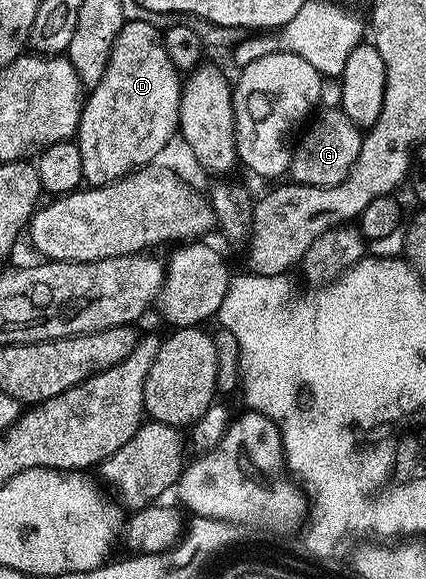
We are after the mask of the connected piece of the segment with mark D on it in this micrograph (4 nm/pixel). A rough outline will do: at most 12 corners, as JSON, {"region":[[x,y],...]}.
{"region":[[126,21],[84,100],[84,184],[154,164],[182,74],[162,30]]}

